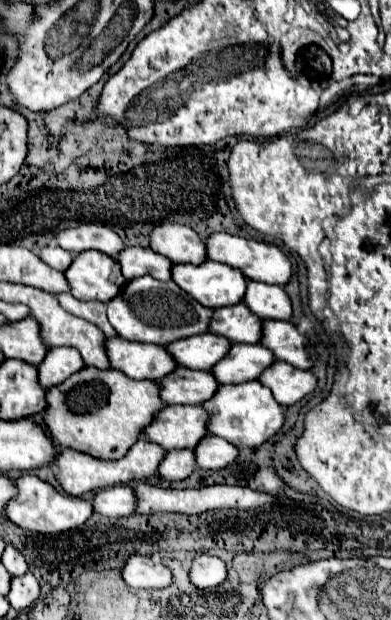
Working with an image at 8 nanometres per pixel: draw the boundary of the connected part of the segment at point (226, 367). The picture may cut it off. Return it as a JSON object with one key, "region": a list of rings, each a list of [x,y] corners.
{"region":[[[233,344],[229,354],[217,362],[211,372],[219,384],[241,384],[247,380],[259,380],[261,370],[267,370],[273,362],[273,354],[261,344]]]}

